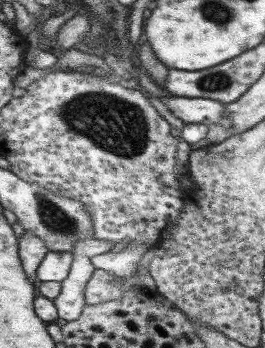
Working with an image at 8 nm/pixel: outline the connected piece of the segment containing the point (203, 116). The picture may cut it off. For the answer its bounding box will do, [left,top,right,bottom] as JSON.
[161,96,226,124]

